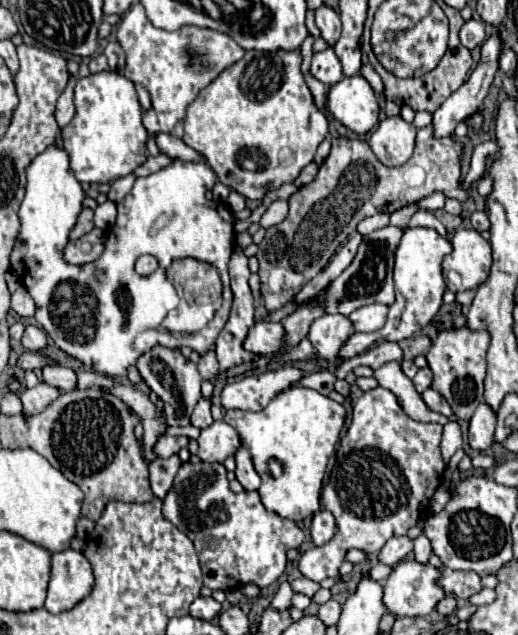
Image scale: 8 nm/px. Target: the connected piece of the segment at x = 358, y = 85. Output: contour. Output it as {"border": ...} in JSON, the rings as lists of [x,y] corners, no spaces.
{"border":[[[361,74],[333,84],[327,94],[327,108],[335,120],[355,134],[367,134],[379,122],[375,92]]]}

